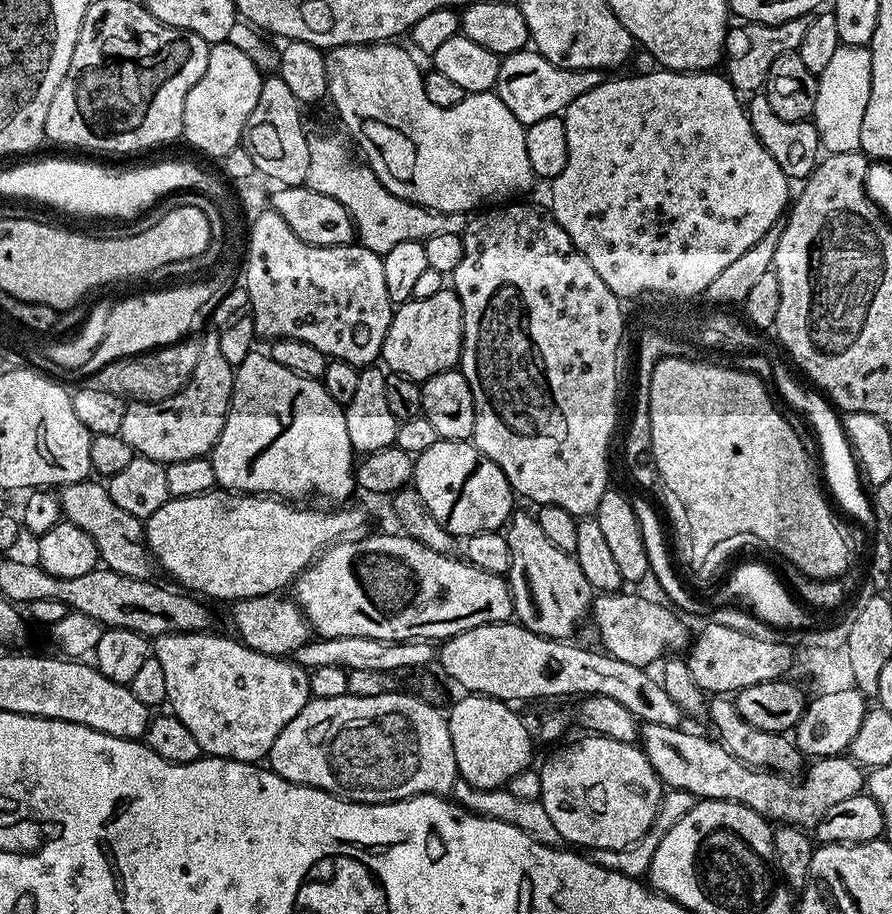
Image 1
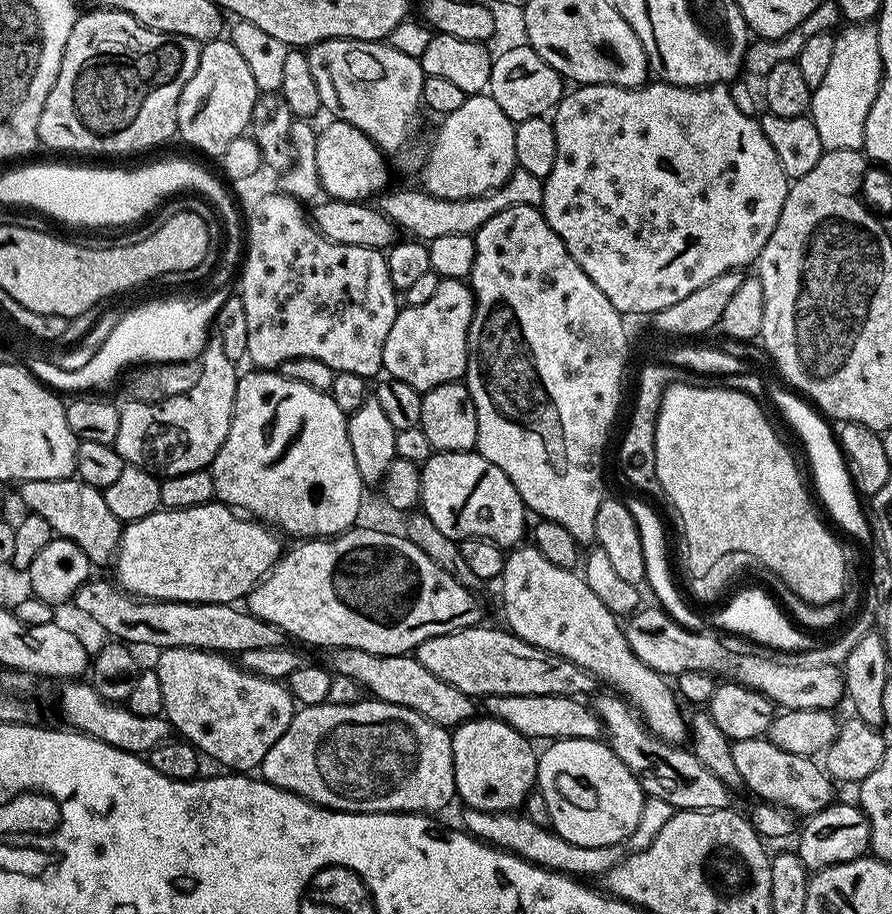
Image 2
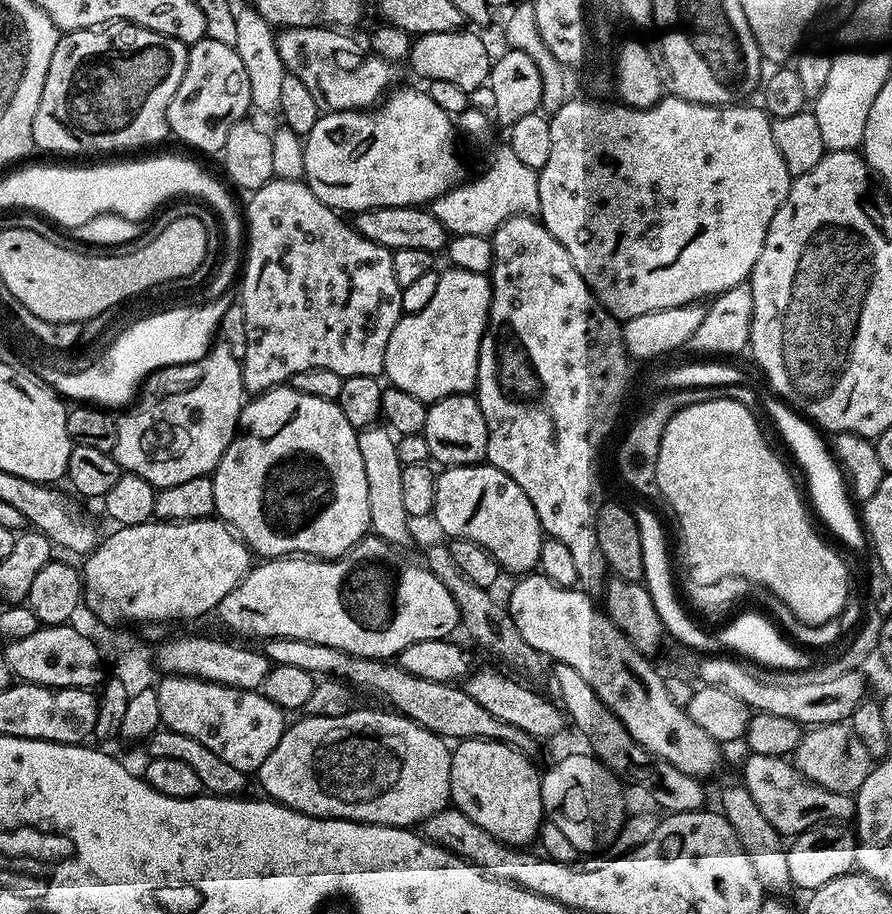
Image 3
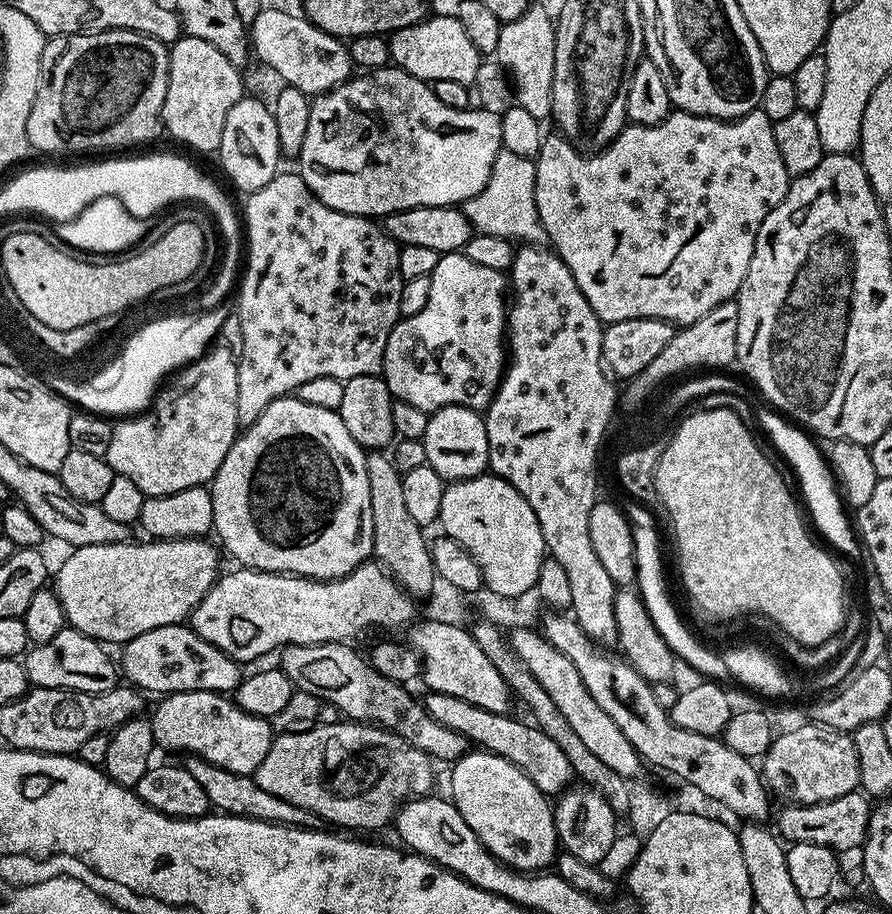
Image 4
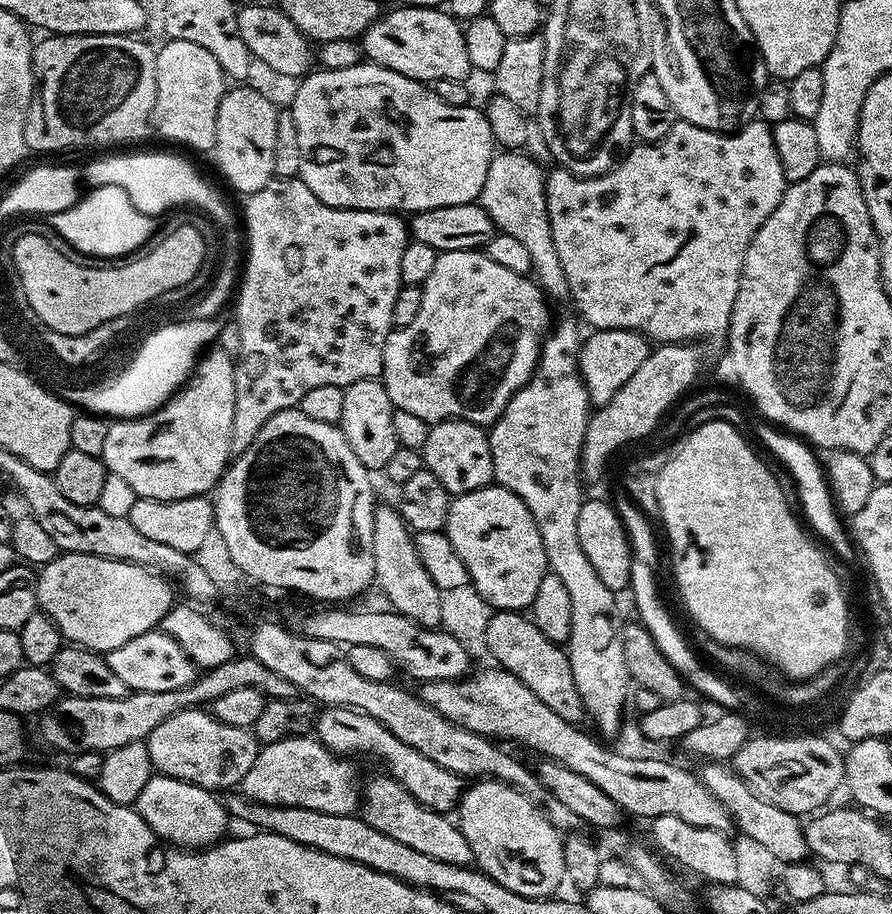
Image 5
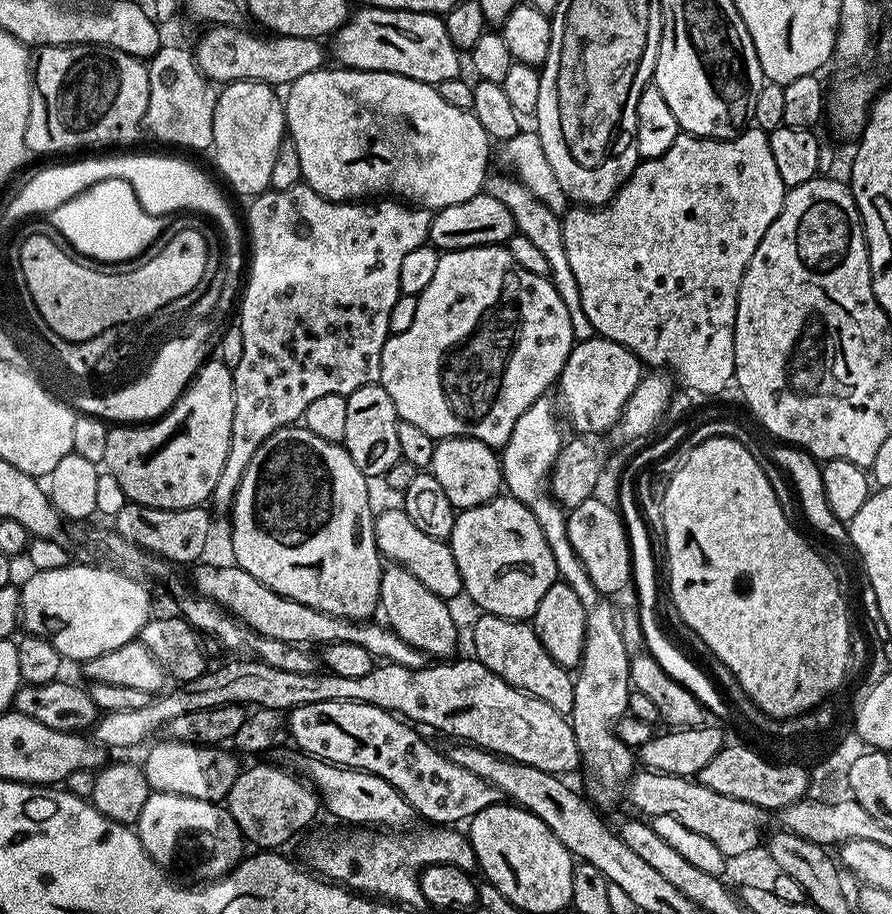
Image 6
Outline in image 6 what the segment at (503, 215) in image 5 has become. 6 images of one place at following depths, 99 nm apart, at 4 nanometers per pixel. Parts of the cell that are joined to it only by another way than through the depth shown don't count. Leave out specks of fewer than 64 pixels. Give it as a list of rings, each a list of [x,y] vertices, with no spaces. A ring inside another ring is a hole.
[[[489,175],[486,181],[487,195],[498,198],[498,202],[502,202],[502,206],[506,206],[506,210],[510,210],[510,214],[516,223],[516,232],[521,236],[530,238],[530,242],[534,242],[534,246],[538,246],[539,252],[546,258],[546,263],[550,266],[547,277],[552,281],[554,290],[558,290],[558,298],[562,298],[562,302],[566,305],[566,310],[570,314],[570,326],[574,330],[576,340],[593,339],[594,333],[590,326],[590,318],[586,318],[586,310],[582,310],[582,298],[578,294],[578,282],[574,279],[574,270],[570,270],[570,261],[566,255],[566,244],[562,242],[561,217],[552,212],[538,198],[534,198],[534,194],[530,194],[530,190],[526,190],[526,186],[522,186],[522,182],[517,180],[515,176],[503,175]]]

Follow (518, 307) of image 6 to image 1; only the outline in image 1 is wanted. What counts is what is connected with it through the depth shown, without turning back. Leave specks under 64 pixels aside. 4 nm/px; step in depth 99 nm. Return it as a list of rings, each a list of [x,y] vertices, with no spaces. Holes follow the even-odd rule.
[[[442,290],[438,294],[430,294],[430,298],[407,300],[393,311],[392,321],[384,339],[383,363],[389,373],[405,376],[417,382],[429,380],[434,374],[451,372],[460,363],[460,347],[464,337],[464,319],[460,299],[451,290]]]

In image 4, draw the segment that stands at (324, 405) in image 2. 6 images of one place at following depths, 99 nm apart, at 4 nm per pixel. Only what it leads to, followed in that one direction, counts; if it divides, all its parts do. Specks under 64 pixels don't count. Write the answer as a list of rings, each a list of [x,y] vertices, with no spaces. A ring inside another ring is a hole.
[[[294,394],[270,402],[260,417],[237,435],[210,482],[210,491],[215,535],[220,535],[223,551],[228,551],[237,565],[305,576],[307,580],[337,580],[373,555],[374,518],[370,514],[366,452],[350,438],[337,410],[310,406]]]

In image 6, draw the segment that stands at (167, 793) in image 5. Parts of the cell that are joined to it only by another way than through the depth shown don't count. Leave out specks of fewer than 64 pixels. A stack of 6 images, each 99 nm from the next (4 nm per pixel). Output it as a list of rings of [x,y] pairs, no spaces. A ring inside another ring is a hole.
[[[149,791],[134,831],[148,856],[161,868],[171,869],[171,864],[185,868],[200,882],[227,876],[246,855],[246,841],[227,807],[198,798],[186,798],[182,794]]]

